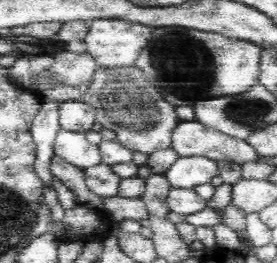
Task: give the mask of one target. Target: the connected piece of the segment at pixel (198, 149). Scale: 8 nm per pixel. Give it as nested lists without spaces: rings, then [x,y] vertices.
[[[196,119],[181,120],[172,131],[172,141],[172,148],[180,156],[200,155],[240,165],[261,157],[246,140],[226,135]]]

